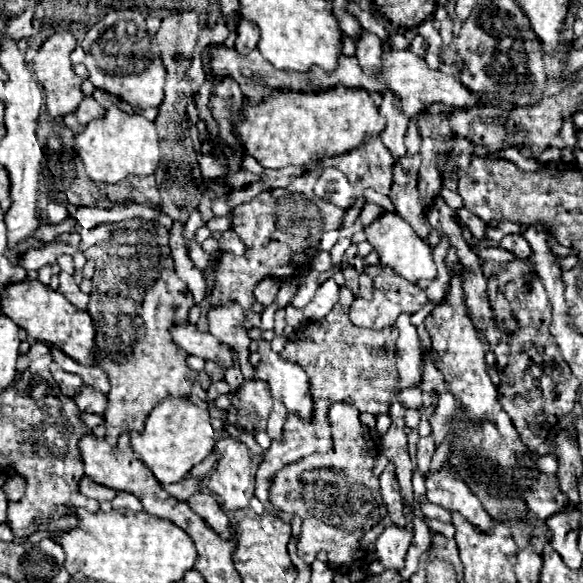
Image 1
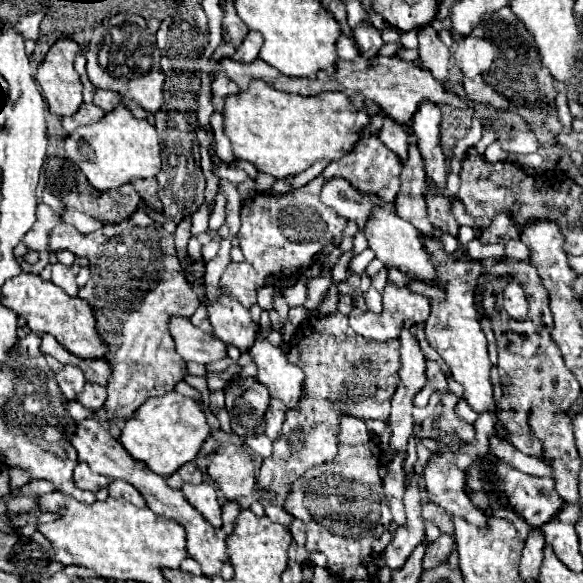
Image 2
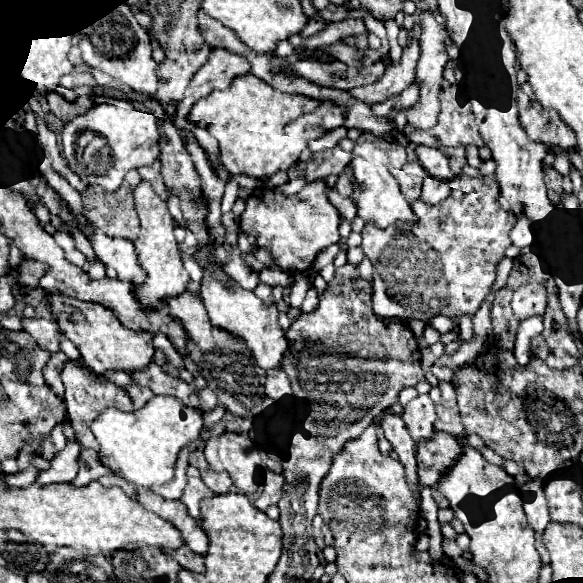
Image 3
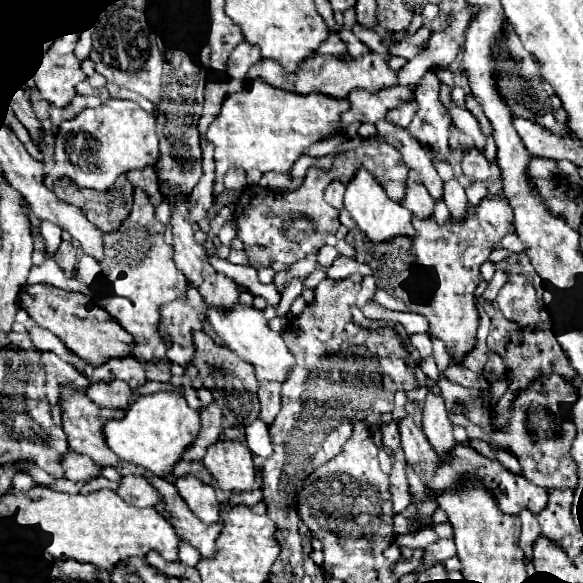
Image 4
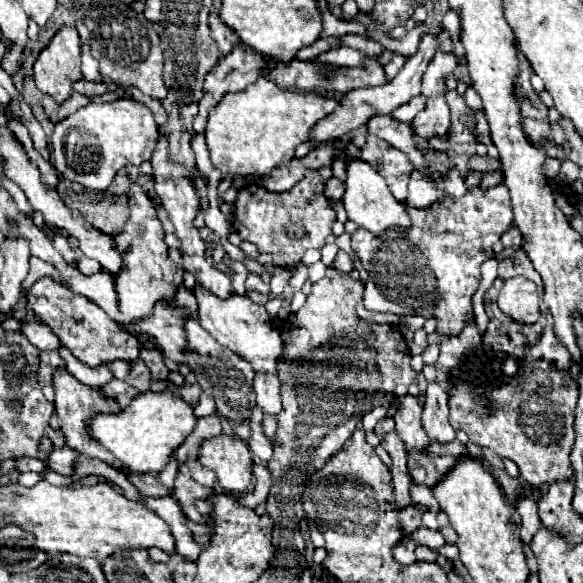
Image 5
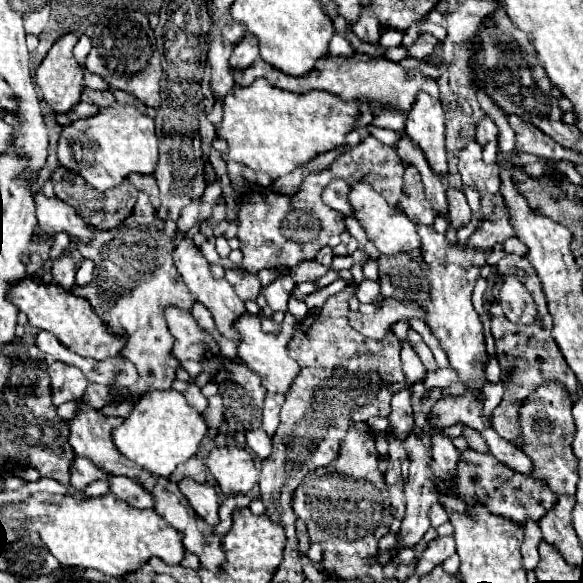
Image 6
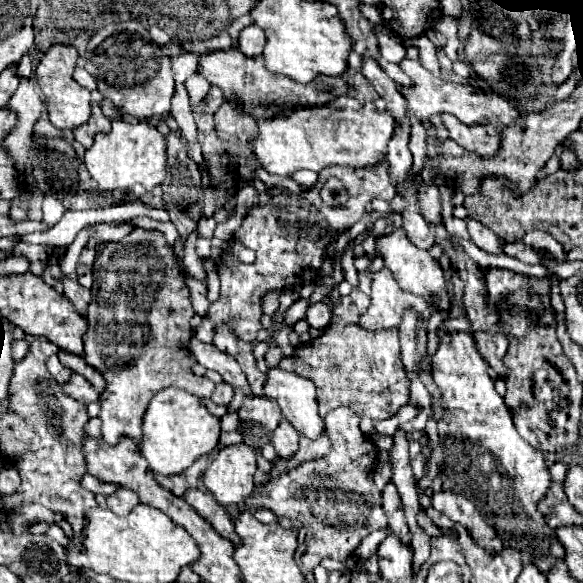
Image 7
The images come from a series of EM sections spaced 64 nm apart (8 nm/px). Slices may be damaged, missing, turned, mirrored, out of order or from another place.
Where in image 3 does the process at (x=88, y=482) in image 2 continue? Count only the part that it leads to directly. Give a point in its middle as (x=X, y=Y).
(x=64, y=468)

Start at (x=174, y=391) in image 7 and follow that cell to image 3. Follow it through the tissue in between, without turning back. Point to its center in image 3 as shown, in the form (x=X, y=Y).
(x=142, y=447)

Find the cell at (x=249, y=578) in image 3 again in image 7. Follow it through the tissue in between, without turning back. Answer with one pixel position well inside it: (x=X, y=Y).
(x=267, y=555)

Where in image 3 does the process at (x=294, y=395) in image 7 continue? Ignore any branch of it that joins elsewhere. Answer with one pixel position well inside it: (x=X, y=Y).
(x=230, y=307)

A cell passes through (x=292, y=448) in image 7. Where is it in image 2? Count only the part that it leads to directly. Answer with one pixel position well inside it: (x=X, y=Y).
(x=275, y=413)

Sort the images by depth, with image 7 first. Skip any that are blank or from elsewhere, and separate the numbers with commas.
7, 1, 2, 6, 4, 5, 3

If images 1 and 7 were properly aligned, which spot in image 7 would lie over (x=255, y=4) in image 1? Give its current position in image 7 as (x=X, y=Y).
(x=258, y=11)

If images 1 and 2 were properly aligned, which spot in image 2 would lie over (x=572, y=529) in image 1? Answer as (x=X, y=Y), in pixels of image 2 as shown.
(x=575, y=536)

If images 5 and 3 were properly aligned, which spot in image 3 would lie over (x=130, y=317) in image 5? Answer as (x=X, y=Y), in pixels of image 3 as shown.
(x=141, y=320)

